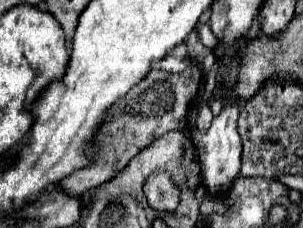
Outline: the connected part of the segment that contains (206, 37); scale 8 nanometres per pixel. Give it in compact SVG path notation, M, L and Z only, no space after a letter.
M199 23L197 29L199 29L199 39L201 39L201 43L203 43L205 47L209 47L209 49L215 49L217 43L215 43L215 35L213 35L211 27L209 27L207 23Z

